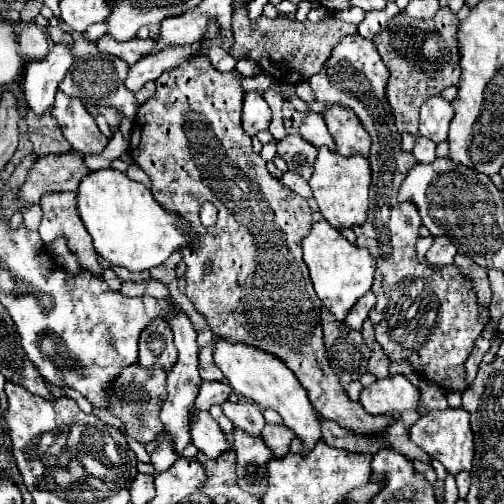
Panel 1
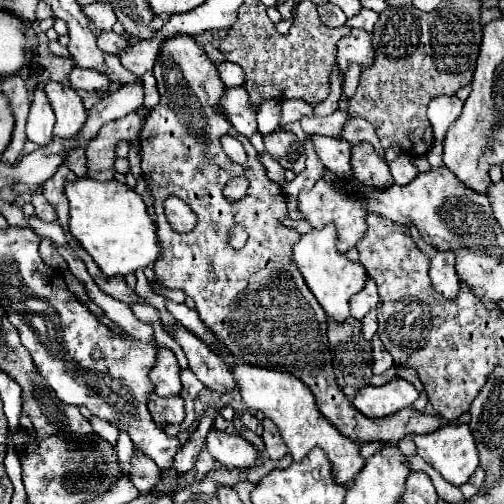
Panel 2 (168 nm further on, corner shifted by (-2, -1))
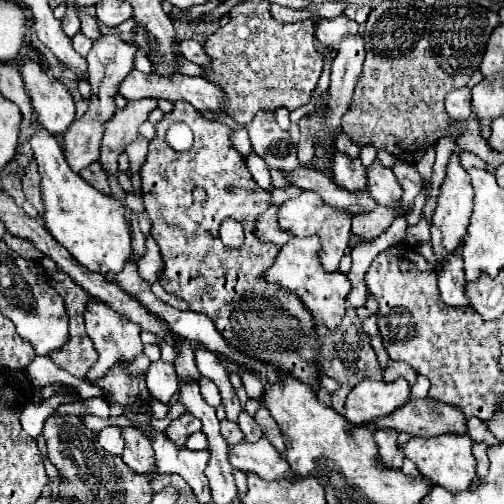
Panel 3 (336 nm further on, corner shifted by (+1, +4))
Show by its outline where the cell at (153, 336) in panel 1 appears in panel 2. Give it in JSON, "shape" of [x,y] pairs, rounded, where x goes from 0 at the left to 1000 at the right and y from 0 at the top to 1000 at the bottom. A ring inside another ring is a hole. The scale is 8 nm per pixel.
{"shape":[[[313,688],[310,696],[310,728],[302,728],[298,756],[306,764],[306,776],[321,788],[357,780],[357,724],[349,716],[349,704],[333,688]]]}

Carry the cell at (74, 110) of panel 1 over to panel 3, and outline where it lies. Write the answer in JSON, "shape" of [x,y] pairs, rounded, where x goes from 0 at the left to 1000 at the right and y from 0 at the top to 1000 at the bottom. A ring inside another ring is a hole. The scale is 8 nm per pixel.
{"shape":[[[46,111],[42,155],[62,194],[73,242],[101,266],[125,266],[149,238],[149,202],[137,179],[101,155],[69,119]]]}

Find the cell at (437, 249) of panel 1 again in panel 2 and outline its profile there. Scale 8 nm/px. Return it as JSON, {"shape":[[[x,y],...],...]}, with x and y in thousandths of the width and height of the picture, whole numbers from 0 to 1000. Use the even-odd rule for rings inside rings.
{"shape":[[[869,498],[857,510],[853,522],[853,554],[861,573],[881,585],[885,593],[901,593],[913,569],[913,558],[905,554],[905,534],[901,534],[901,506],[897,498]]]}

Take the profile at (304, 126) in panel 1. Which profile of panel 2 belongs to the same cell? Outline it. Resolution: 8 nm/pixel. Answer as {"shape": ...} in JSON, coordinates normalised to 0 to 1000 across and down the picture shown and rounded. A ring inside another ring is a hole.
{"shape":[[[615,268],[615,280],[635,312],[635,319],[647,327],[647,335],[663,351],[694,351],[694,284],[687,276],[671,272],[643,272],[643,268]]]}

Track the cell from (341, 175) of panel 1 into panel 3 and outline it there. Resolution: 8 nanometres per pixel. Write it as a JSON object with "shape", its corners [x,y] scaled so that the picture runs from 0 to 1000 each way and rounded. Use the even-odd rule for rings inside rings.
{"shape":[[[597,381],[597,389],[565,397],[550,417],[550,440],[558,456],[573,456],[581,468],[633,468],[637,496],[633,512],[649,540],[665,540],[673,532],[673,516],[692,492],[692,468],[696,468],[696,429],[681,421],[677,413],[649,409],[629,385],[621,381]]]}

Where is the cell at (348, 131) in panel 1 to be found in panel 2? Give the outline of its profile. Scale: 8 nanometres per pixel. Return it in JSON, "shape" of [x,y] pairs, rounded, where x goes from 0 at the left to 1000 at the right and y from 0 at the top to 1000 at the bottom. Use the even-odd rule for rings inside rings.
{"shape":[[[726,280],[698,288],[698,343],[702,355],[730,371],[774,371],[782,363],[770,327]]]}

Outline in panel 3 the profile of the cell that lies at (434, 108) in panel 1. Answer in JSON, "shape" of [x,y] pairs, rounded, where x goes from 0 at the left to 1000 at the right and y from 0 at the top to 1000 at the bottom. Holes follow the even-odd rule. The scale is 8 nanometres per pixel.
{"shape":[[[931,175],[899,179],[883,194],[883,214],[895,234],[907,234],[907,238],[931,234],[935,230],[935,179]]]}

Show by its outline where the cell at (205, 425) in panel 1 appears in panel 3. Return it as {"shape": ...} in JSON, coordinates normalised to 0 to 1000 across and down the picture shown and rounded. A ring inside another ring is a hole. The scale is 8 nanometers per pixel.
{"shape":[[[518,869],[506,881],[474,877],[466,885],[454,885],[454,913],[462,929],[474,929],[482,937],[502,937],[530,956],[589,952],[589,940],[581,940],[569,913],[558,909],[558,901],[534,881],[530,869]]]}

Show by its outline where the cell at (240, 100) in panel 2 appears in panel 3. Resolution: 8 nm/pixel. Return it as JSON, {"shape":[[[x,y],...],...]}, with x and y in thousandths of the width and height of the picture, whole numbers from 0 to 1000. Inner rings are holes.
{"shape":[[[260,139],[256,143],[256,151],[236,171],[236,187],[248,190],[252,198],[280,198],[280,194],[327,194],[327,198],[339,198],[339,202],[367,198],[367,202],[375,202],[391,218],[415,214],[423,222],[438,222],[438,202],[442,202],[442,190],[438,190],[435,171],[423,171],[407,155],[391,155],[391,151],[379,155],[379,151],[363,151],[363,147],[312,151],[308,143],[284,147],[276,139]]]}

